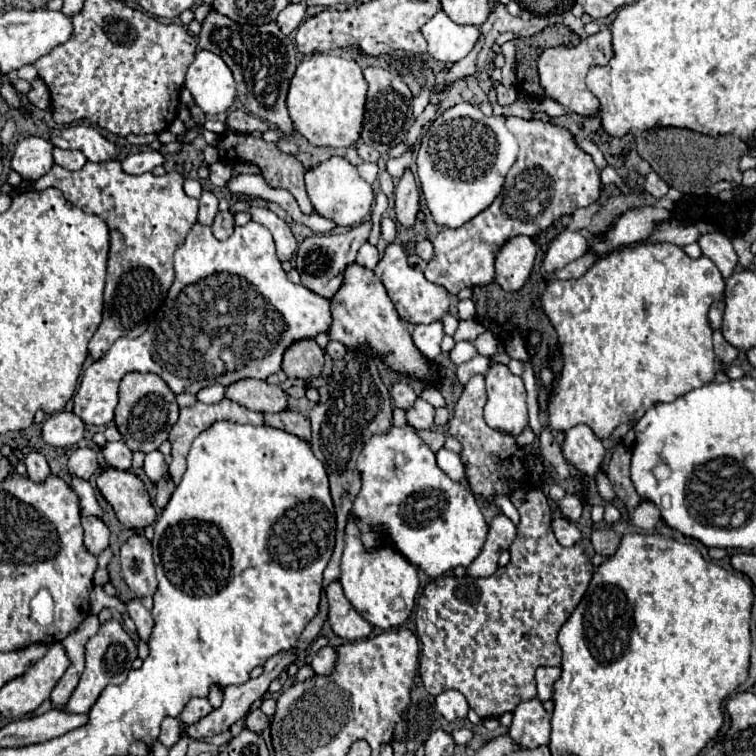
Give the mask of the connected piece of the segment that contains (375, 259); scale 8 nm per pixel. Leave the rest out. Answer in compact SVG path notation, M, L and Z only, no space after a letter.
M365 243L365 245L359 249L359 253L357 253L357 263L359 263L361 267L375 269L375 265L379 263L379 251L377 251L377 247Z

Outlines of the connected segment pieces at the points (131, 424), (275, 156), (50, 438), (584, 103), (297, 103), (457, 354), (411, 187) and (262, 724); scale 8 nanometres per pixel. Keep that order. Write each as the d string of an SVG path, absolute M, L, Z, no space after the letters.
M127 373L119 385L119 405L115 425L131 451L151 453L167 439L169 429L179 419L179 405L167 383L155 373Z
M225 133L225 135L219 137L217 149L219 149L219 159L221 159L221 161L233 163L233 161L241 159L241 161L251 161L251 163L259 165L261 171L263 171L265 181L269 183L269 187L287 189L287 191L297 199L297 203L299 203L299 207L301 207L303 213L313 213L311 201L309 201L309 197L307 197L307 193L305 193L305 183L303 183L303 173L305 173L305 169L303 169L303 165L301 165L293 155L283 153L283 151L277 147L277 143L267 143L267 141L263 141L263 139L257 139L257 137L253 137L253 135L243 135L243 133Z
M59 411L45 419L41 427L41 437L47 445L53 447L71 447L83 439L85 423L75 417L75 413Z
M603 29L587 39L583 39L575 47L549 47L543 49L537 57L537 71L539 71L539 85L547 97L559 101L565 109L571 109L579 115L597 115L599 99L587 89L585 75L591 65L605 65L611 59L611 31Z
M315 53L299 63L291 79L287 107L295 131L301 133L311 145L351 147L361 137L365 95L367 81L361 73L361 67L355 61L331 53Z
M468 341L457 342L451 350L449 357L457 365L473 359L477 355L475 347Z
M405 169L403 177L399 179L399 185L395 187L397 221L405 227L411 227L415 223L417 211L419 211L419 185L417 185L411 169Z
M253 709L247 717L245 717L245 727L251 729L253 733L263 733L263 729L269 727L269 717L261 711L261 709Z

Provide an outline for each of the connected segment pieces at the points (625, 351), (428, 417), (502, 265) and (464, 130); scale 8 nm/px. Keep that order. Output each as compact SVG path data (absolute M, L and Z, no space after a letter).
M641 243L637 247L631 249L623 249L617 251L613 255L607 255L603 259L599 259L583 277L579 279L569 279L569 281L551 281L545 289L545 293L541 295L539 305L543 307L543 311L547 313L547 317L551 319L553 327L559 333L559 345L561 345L561 353L565 357L563 369L561 369L561 379L557 383L557 391L555 395L549 399L549 425L551 429L557 431L569 431L571 427L575 427L577 423L585 423L593 429L593 433L599 439L605 439L613 433L613 429L621 423L637 423L639 417L643 417L643 413L655 405L655 403L669 403L675 401L677 397L689 393L691 389L703 387L707 383L715 381L717 371L723 369L723 363L717 359L717 355L713 353L713 343L711 343L711 323L709 323L709 309L713 303L723 301L723 293L725 293L725 281L719 273L719 269L715 267L715 263L711 259L707 259L705 255L701 255L701 259L691 259L681 247L673 245L673 243Z
M417 399L415 405L407 411L407 423L415 429L431 429L435 417L435 407L423 399Z
M515 237L511 239L495 259L495 281L505 291L519 291L525 281L529 279L529 273L535 263L535 243L531 237Z
M459 103L447 109L443 115L439 115L429 131L425 133L419 155L417 155L417 177L421 183L421 191L425 195L427 207L435 219L437 225L443 227L459 227L467 221L471 221L475 215L479 215L483 209L487 209L493 199L499 195L505 177L511 169L511 165L517 159L517 139L511 135L511 131L505 127L503 117L487 117L483 111L471 103Z

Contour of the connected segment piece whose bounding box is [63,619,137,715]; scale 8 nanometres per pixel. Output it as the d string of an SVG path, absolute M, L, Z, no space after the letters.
M107 621L101 625L101 629L97 631L95 637L91 637L85 645L85 671L79 679L79 685L75 687L75 691L71 693L67 705L63 707L67 713L87 713L91 709L91 705L97 701L99 693L109 685L119 685L125 681L127 673L131 671L131 665L133 661L137 659L137 645L133 643L133 639L125 633L125 629L115 621Z

